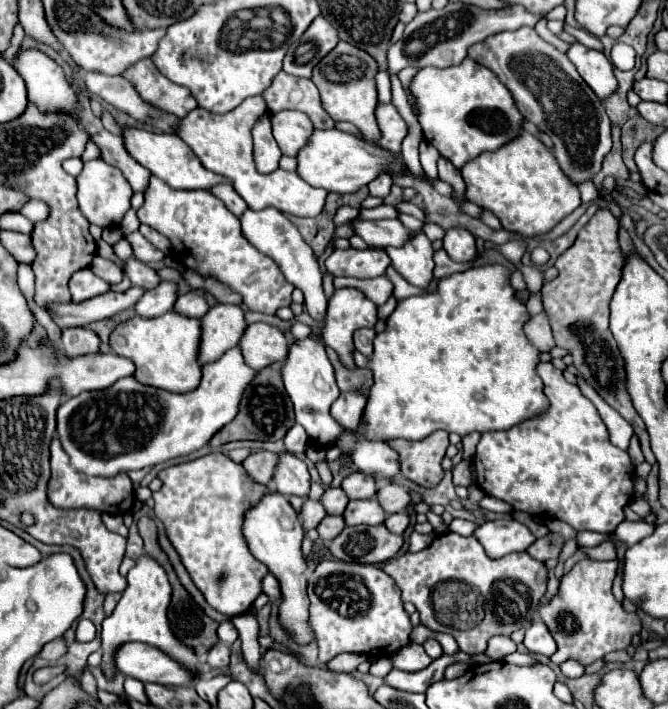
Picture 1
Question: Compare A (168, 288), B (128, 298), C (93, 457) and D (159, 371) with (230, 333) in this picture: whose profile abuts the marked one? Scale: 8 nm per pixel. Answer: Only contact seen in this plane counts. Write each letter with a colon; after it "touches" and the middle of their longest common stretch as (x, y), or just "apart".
A: apart
B: apart
C: touches (220, 357)
D: touches (198, 344)

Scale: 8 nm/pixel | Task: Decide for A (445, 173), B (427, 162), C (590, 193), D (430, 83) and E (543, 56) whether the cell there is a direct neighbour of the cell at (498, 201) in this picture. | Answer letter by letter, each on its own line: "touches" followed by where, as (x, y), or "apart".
A: touches (464, 183)
B: apart
C: touches (579, 193)
D: touches (492, 151)
E: touches (562, 169)

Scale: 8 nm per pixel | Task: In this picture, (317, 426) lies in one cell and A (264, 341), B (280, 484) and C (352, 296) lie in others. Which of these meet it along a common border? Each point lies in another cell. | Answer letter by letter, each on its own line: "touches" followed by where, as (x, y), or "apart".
A: touches (286, 353)
B: apart
C: touches (322, 338)

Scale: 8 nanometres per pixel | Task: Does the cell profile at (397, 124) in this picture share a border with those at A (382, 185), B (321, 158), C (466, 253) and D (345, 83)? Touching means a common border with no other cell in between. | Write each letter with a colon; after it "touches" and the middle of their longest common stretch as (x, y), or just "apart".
A: apart
B: touches (383, 148)
C: apart
D: touches (377, 124)

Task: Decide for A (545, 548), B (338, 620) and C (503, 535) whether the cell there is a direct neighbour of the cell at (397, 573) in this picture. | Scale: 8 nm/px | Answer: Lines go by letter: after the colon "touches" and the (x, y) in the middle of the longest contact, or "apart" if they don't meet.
A: touches (533, 557)
B: touches (395, 583)
C: touches (488, 555)

